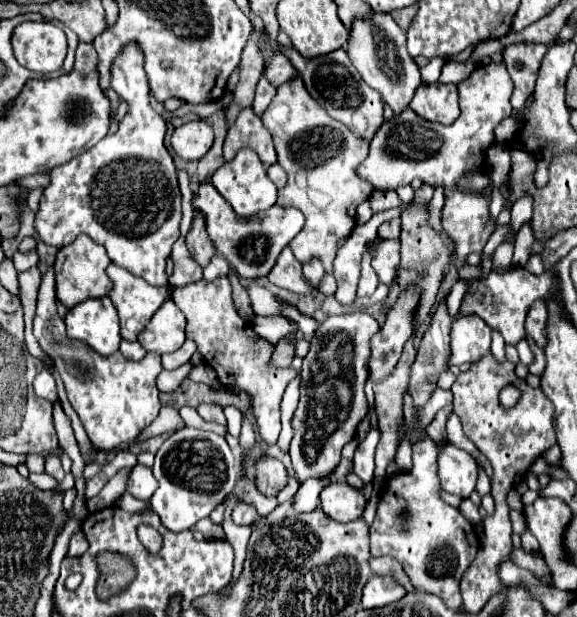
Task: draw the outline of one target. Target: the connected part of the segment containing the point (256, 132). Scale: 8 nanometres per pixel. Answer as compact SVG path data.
M243 109L235 123L229 127L225 143L223 143L223 157L225 161L231 161L239 149L249 147L257 151L259 159L265 165L273 165L277 161L277 153L273 147L273 139L269 131L263 127L261 119L253 113L253 109Z

